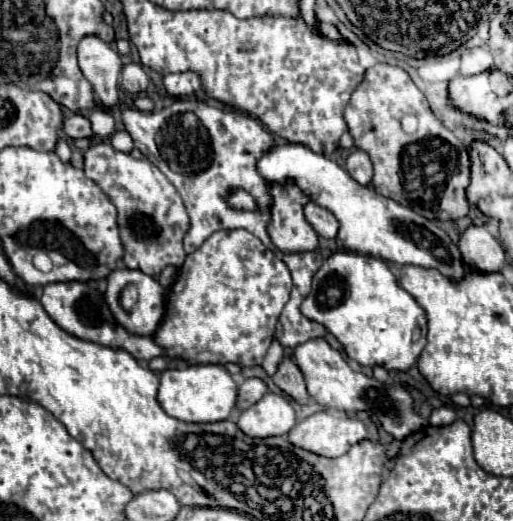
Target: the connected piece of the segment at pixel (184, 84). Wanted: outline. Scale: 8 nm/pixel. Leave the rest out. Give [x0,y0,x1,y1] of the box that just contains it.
[164,71,202,99]

